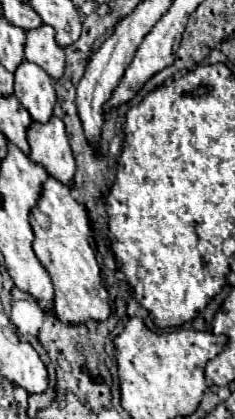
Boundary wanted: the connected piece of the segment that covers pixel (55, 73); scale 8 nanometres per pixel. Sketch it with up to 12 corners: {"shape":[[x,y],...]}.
{"shape":[[45,24],[27,30],[25,58],[53,80],[65,70],[65,52]]}

